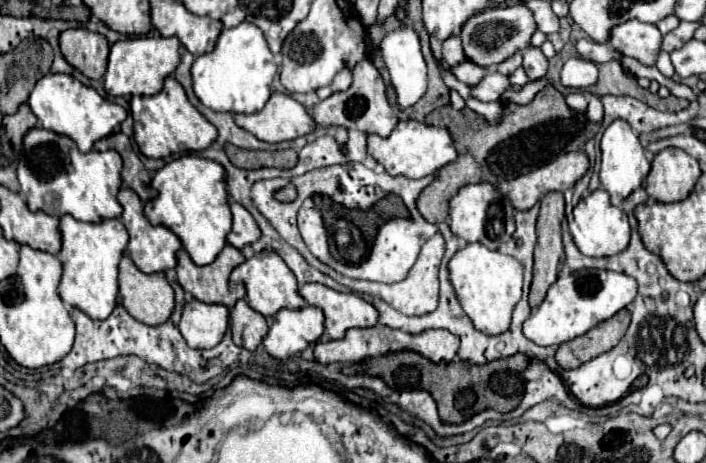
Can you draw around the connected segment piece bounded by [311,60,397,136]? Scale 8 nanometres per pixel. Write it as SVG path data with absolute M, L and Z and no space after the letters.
M361 60L353 68L353 84L345 92L335 92L327 100L321 100L313 108L313 120L323 126L341 126L347 130L359 130L365 134L379 134L379 136L389 136L391 130L397 124L397 116L393 114L393 108L387 102L387 88L383 78L379 76L379 70L373 66L371 60Z

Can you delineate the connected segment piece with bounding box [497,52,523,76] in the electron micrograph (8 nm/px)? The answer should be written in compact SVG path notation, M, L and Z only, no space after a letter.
M517 52L513 58L501 62L501 64L497 66L497 72L503 74L503 76L509 76L509 74L513 74L517 68L521 68L521 64L523 64L523 54Z

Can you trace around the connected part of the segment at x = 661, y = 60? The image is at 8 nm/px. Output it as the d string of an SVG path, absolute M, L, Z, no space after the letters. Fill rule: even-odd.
M661 52L661 54L659 54L655 66L657 66L657 70L659 70L663 76L673 76L673 74L675 74L675 70L673 70L673 66L671 66L671 60L669 60L669 54L667 54L667 52Z

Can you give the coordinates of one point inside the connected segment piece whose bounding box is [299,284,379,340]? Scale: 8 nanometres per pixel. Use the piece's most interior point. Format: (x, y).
(342, 311)

